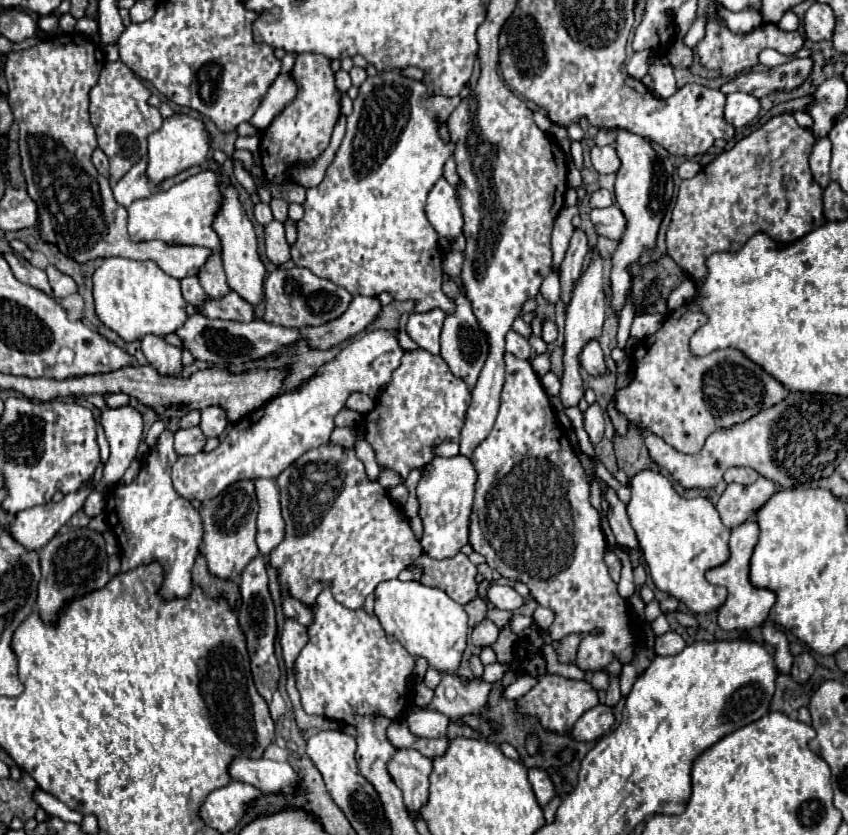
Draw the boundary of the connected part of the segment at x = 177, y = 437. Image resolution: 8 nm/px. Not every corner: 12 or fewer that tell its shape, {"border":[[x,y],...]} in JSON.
{"border":[[200,427],[178,429],[174,451],[178,455],[196,455],[206,439]]}

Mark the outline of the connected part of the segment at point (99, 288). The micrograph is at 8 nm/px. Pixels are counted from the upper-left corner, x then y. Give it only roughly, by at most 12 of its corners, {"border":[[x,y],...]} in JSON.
{"border":[[106,257],[98,319],[124,341],[164,337],[186,315],[154,261]]}

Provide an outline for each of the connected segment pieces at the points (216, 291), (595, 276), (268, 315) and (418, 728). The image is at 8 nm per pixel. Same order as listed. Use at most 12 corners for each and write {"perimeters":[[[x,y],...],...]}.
{"perimeters":[[[220,253],[200,271],[200,285],[210,299],[230,293]],[[598,249],[574,287],[566,311],[560,401],[584,395],[582,347],[604,325],[604,259]],[[302,267],[264,283],[264,321],[296,329],[338,319],[352,295]],[[436,711],[408,715],[416,737],[446,737],[450,719]]]}

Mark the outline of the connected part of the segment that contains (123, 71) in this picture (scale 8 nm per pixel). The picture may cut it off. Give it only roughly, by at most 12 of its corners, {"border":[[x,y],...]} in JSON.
{"border":[[122,61],[90,91],[98,147],[118,181],[162,127],[150,91]]}

